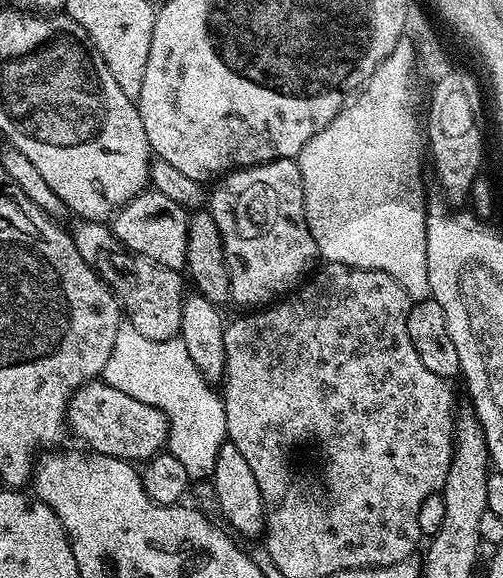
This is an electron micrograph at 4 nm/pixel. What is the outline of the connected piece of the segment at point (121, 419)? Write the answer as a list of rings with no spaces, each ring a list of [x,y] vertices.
[[[97,379],[78,388],[67,407],[67,428],[93,454],[114,456],[126,462],[144,463],[168,442],[168,419],[163,412]]]

